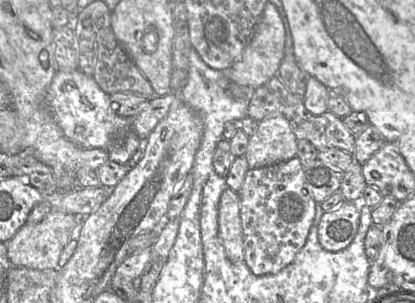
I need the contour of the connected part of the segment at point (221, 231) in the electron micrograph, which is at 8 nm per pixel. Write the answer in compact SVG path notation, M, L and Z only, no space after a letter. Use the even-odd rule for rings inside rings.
M227 188L221 194L218 209L218 236L227 258L233 264L244 261L243 233L238 194Z

